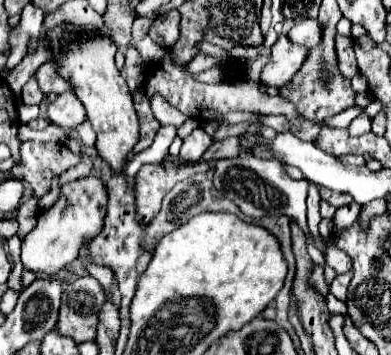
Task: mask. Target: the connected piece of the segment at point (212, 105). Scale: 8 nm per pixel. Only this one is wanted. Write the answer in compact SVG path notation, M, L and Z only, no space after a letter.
M168 52L162 62L154 64L152 74L148 76L146 84L134 96L134 106L136 106L136 112L138 112L138 118L140 118L140 142L134 146L134 152L146 150L154 142L154 136L156 136L156 132L160 128L158 120L152 116L152 110L150 110L150 94L152 92L160 92L182 114L194 116L198 120L202 120L202 118L220 120L224 114L236 112L236 108L248 108L248 112L262 112L262 114L282 114L290 122L290 132L296 132L296 136L300 136L300 140L308 140L308 142L316 140L316 136L320 134L320 128L348 128L350 122L360 114L360 108L354 106L354 108L348 108L348 110L328 118L328 120L322 120L320 124L312 124L312 120L304 120L304 116L300 116L300 112L296 112L296 108L292 108L292 102L284 100L284 96L264 96L258 90L258 84L254 80L250 80L248 76L242 78L242 80L236 80L236 82L200 84L190 74L186 74L182 68L174 66L172 58L170 58L170 52Z

